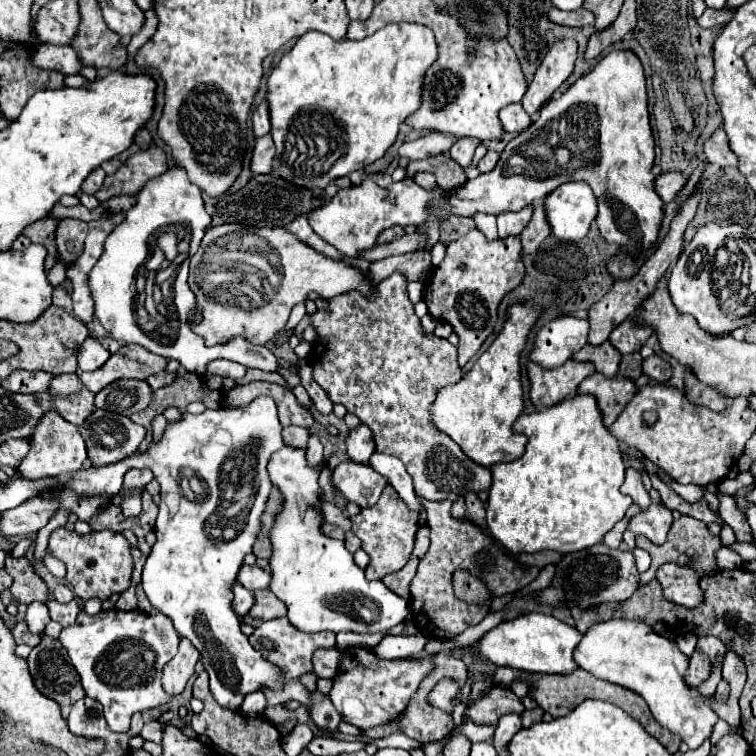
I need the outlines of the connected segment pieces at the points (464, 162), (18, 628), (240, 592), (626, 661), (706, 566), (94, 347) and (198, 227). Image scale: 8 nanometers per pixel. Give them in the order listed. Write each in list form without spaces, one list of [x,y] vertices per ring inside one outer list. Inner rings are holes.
[[[459,137],[459,139],[453,143],[453,147],[449,149],[449,153],[451,153],[451,157],[453,157],[461,167],[467,167],[467,165],[471,163],[473,153],[475,153],[475,149],[477,149],[479,143],[481,143],[481,141],[479,141],[479,139],[473,139],[473,137]]]
[[[19,621],[19,623],[13,627],[13,637],[15,637],[17,643],[27,643],[27,645],[31,645],[31,647],[35,647],[35,645],[41,641],[39,635],[33,635],[33,633],[27,631],[25,621]]]
[[[235,585],[233,595],[235,595],[235,599],[233,599],[233,609],[235,609],[241,617],[247,615],[247,611],[255,605],[255,595],[253,595],[253,591],[245,589],[243,585]]]
[[[611,619],[593,625],[577,645],[575,661],[591,675],[639,693],[657,723],[669,733],[677,733],[689,749],[709,739],[713,725],[719,721],[719,715],[713,711],[713,697],[703,697],[697,687],[689,687],[685,681],[689,657],[679,651],[675,641],[657,635],[653,627],[643,621]]]
[[[683,515],[679,521],[673,523],[671,531],[669,531],[669,537],[663,545],[653,545],[649,539],[645,537],[637,537],[637,547],[649,551],[653,563],[649,567],[649,571],[641,573],[641,585],[647,585],[647,581],[655,579],[655,573],[657,569],[663,565],[663,563],[677,563],[677,565],[689,565],[693,567],[699,577],[705,577],[705,575],[713,575],[717,571],[717,559],[715,559],[715,553],[723,547],[721,545],[721,539],[719,537],[713,537],[709,531],[707,531],[707,525],[695,517],[689,517],[689,515]]]
[[[85,339],[79,345],[77,351],[77,361],[79,361],[79,369],[81,371],[95,371],[99,367],[105,365],[105,361],[111,357],[109,349],[105,349],[101,343],[97,343],[95,339]]]
[[[173,167],[167,173],[147,181],[139,191],[135,207],[125,215],[125,221],[107,237],[103,255],[89,275],[89,289],[95,301],[95,317],[113,339],[135,343],[155,355],[177,359],[187,371],[203,375],[205,365],[215,359],[237,361],[245,367],[277,371],[275,353],[265,345],[255,345],[245,337],[233,337],[227,343],[207,347],[203,337],[193,331],[201,323],[201,311],[195,293],[189,289],[189,261],[199,249],[211,217],[205,211],[201,189],[187,179],[183,167]],[[173,235],[177,241],[175,255],[167,255],[161,239]]]

